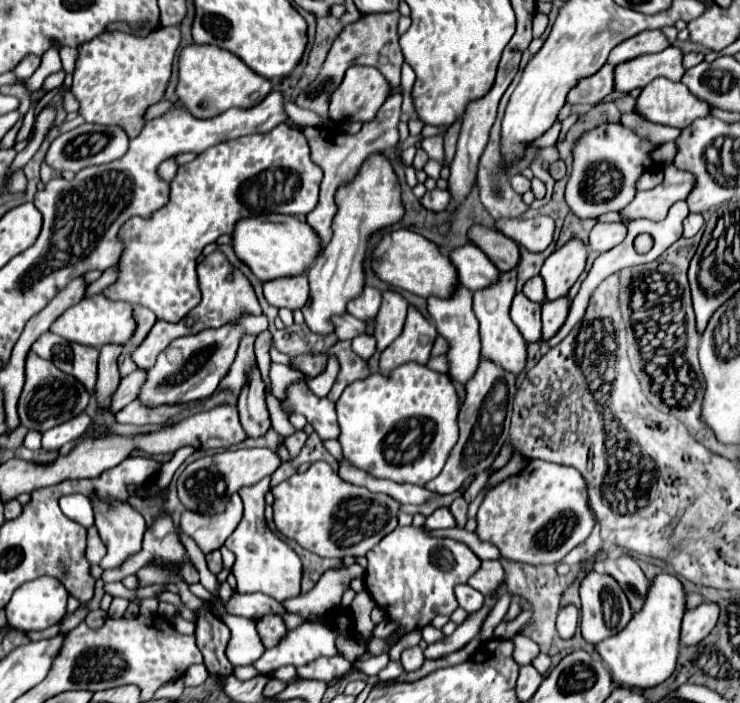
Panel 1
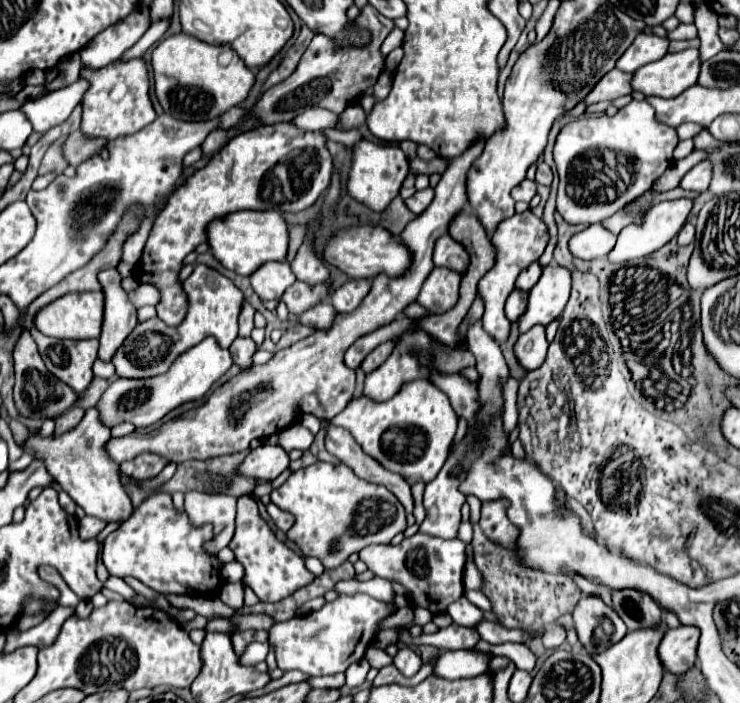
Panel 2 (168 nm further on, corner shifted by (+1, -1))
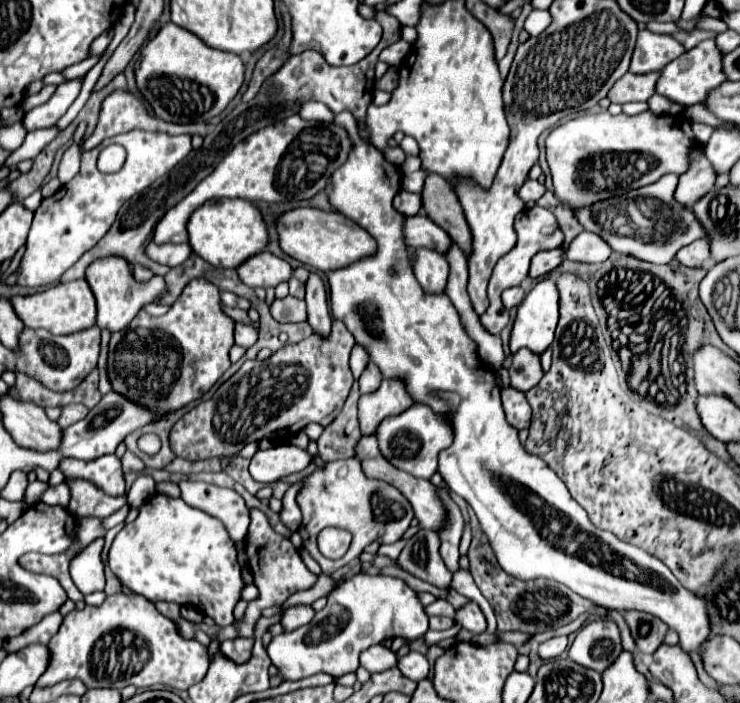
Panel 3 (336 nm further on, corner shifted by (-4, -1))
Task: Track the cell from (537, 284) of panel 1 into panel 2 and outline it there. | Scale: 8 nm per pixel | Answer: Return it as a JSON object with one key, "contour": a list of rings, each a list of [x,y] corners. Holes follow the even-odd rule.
{"contour":[[[536,260],[536,262],[532,262],[526,270],[522,270],[522,274],[520,274],[518,280],[516,280],[516,288],[528,292],[528,290],[538,282],[540,274],[542,274],[542,266],[540,266],[540,262]]]}

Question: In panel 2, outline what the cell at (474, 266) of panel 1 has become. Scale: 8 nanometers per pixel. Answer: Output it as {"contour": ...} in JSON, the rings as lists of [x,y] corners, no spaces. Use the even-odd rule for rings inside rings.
{"contour":[[[448,234],[438,238],[434,246],[434,266],[446,266],[458,274],[464,274],[468,262],[470,262],[468,252],[458,242],[454,242]]]}

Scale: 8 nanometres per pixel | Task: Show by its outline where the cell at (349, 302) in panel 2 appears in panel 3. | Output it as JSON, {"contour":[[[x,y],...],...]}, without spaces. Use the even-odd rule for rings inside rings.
{"contour":[[[349,112],[337,114],[335,122],[339,122],[339,126],[347,130],[353,146],[347,162],[339,166],[331,176],[333,192],[329,194],[329,200],[341,214],[363,226],[377,240],[379,250],[375,256],[355,266],[329,272],[331,314],[333,318],[345,322],[351,334],[355,334],[357,344],[363,344],[367,348],[371,362],[379,366],[385,378],[405,380],[407,392],[413,396],[413,400],[427,402],[429,406],[433,406],[433,410],[443,414],[449,410],[449,404],[431,396],[431,392],[449,390],[461,396],[461,404],[453,414],[455,438],[453,444],[443,450],[443,454],[439,454],[439,474],[447,482],[449,490],[465,498],[465,502],[475,510],[501,568],[519,580],[547,578],[561,582],[599,606],[649,612],[657,618],[663,618],[663,622],[679,634],[679,644],[685,652],[701,652],[703,644],[713,636],[705,598],[681,586],[673,572],[659,558],[651,556],[645,550],[639,550],[629,542],[621,542],[611,532],[595,528],[587,512],[569,494],[561,478],[539,456],[525,452],[517,438],[517,430],[505,418],[505,410],[501,406],[501,390],[495,384],[493,372],[489,372],[475,354],[475,342],[467,338],[467,332],[459,322],[459,314],[455,306],[451,306],[447,294],[433,296],[423,292],[413,272],[407,270],[407,262],[403,262],[403,258],[395,258],[395,254],[399,254],[399,246],[403,246],[405,220],[405,216],[393,208],[393,198],[401,190],[401,168],[389,162],[381,150],[377,150],[371,142],[359,136],[357,122]]]}

